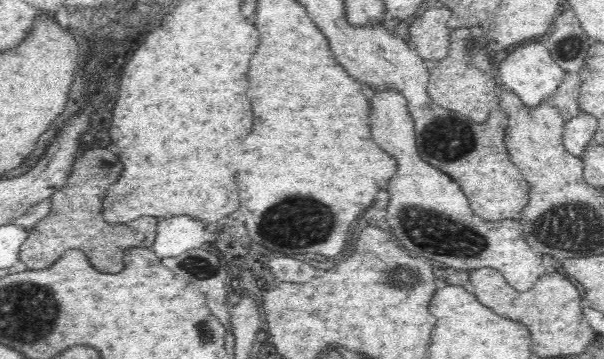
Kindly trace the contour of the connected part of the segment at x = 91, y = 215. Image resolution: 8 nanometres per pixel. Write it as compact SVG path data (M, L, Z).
M95 147L79 155L73 163L73 172L65 187L51 195L51 213L39 220L23 242L20 260L26 270L39 271L49 268L67 249L81 249L97 271L115 273L123 271L124 252L131 247L152 248L157 238L157 217L145 216L129 223L109 224L103 217L103 200L108 187L123 173L123 163L118 154L105 147Z

